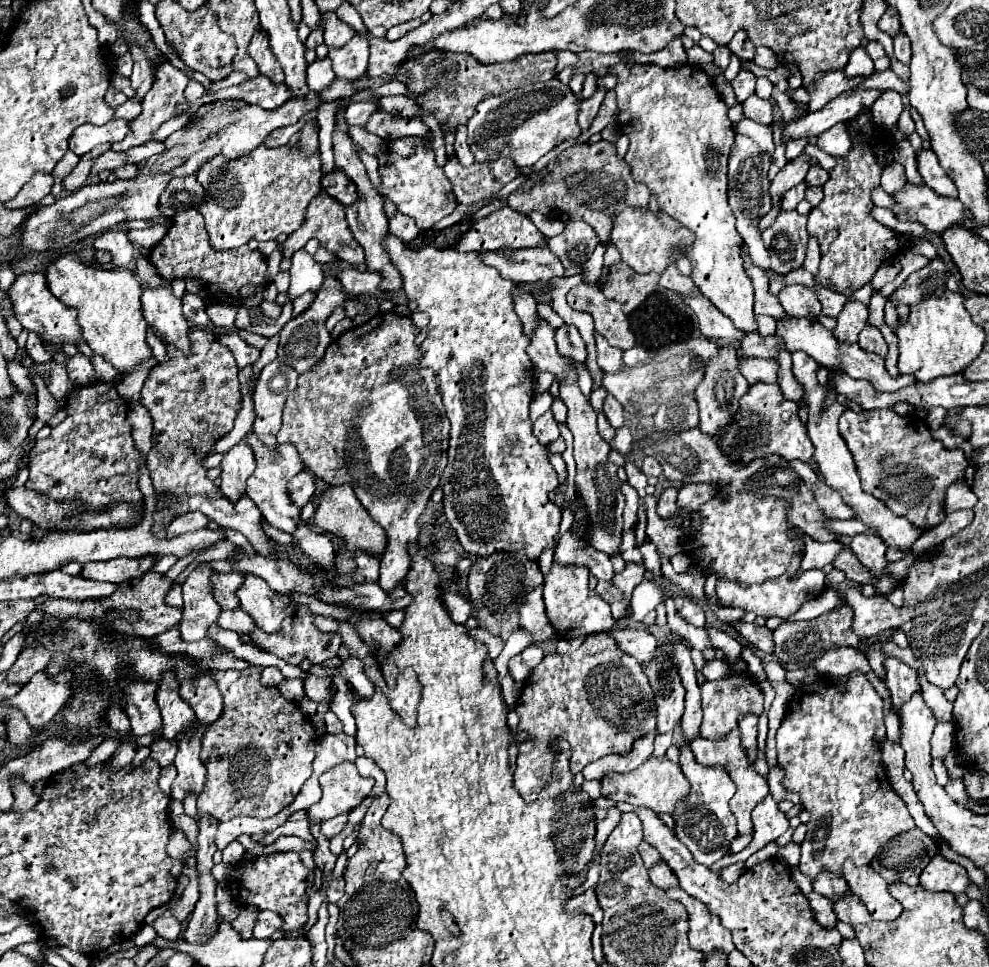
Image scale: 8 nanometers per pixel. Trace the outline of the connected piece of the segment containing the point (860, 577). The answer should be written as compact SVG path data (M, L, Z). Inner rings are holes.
M842 550L836 560L834 560L834 568L842 570L846 574L846 578L858 582L858 584L876 584L878 576L874 576L870 570L866 570L862 566L862 562L858 562L858 558L854 558L854 554L850 554L850 550Z

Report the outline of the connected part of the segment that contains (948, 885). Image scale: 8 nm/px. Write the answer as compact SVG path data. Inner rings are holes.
M938 854L922 870L920 884L926 890L934 890L934 892L944 890L944 892L958 894L958 892L964 892L966 890L966 886L970 884L970 878L968 878L964 866L960 866L956 862L950 862L944 856Z

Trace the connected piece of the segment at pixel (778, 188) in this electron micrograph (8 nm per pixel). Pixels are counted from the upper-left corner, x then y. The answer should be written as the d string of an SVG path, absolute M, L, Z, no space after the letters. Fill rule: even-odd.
M802 154L802 156L798 156L796 160L788 162L788 164L776 174L776 178L774 178L772 186L770 186L770 196L772 196L774 200L778 200L778 198L782 198L782 194L788 192L792 186L800 184L800 182L804 180L806 172L808 172L808 166L810 166L810 164L808 164L808 156L806 156L806 154Z

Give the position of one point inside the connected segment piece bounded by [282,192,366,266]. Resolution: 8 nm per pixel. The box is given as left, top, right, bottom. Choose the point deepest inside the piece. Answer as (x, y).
(325, 220)

